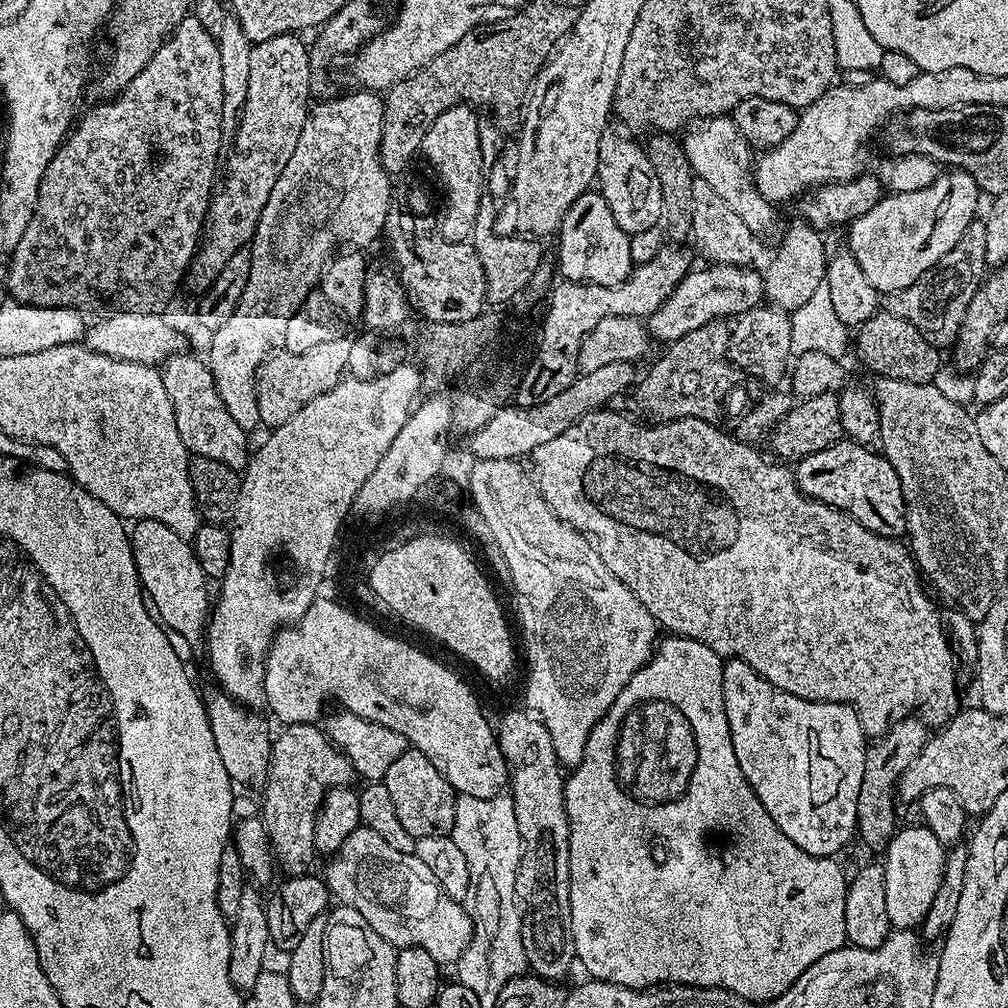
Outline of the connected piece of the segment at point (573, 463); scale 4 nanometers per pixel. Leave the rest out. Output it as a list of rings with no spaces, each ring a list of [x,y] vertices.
[[[608,410],[588,413],[579,422],[570,425],[564,433],[533,450],[530,455],[530,472],[548,508],[554,510],[556,517],[574,531],[590,537],[592,547],[610,574],[614,574],[614,578],[625,584],[638,598],[638,602],[650,610],[661,629],[669,628],[667,631],[673,636],[702,642],[702,646],[710,646],[710,650],[714,650],[714,654],[721,658],[746,662],[763,680],[770,681],[779,692],[790,694],[795,699],[821,704],[847,704],[855,708],[864,735],[868,738],[883,736],[896,721],[905,720],[913,714],[918,714],[925,725],[943,726],[961,711],[960,688],[956,685],[957,653],[942,616],[940,620],[939,610],[924,593],[925,585],[918,575],[911,551],[899,539],[874,534],[853,516],[820,500],[810,500],[803,496],[791,467],[771,459],[763,460],[750,445],[739,444],[734,437],[715,428],[717,425],[711,420],[699,420],[691,416],[656,422],[648,426],[652,428],[643,428],[616,412],[604,411]]]

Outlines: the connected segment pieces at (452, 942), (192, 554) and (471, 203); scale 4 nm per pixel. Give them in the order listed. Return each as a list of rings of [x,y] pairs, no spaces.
[[[363,826],[354,830],[343,846],[332,857],[322,871],[322,879],[329,893],[336,896],[341,905],[351,906],[370,922],[370,926],[393,948],[421,948],[441,966],[455,965],[472,941],[472,917],[469,909],[459,900],[452,900],[429,875],[425,862],[415,854],[402,854],[394,850],[374,830]]]
[[[153,520],[135,521],[130,528],[130,539],[141,589],[153,599],[155,615],[161,625],[182,634],[193,650],[203,649],[210,619],[210,580],[205,576],[202,566],[198,566],[196,551],[192,549],[191,543],[174,534],[170,526]]]
[[[456,104],[446,110],[446,114],[441,114],[434,121],[434,126],[430,126],[422,149],[422,156],[428,159],[437,182],[444,187],[444,213],[440,216],[439,234],[446,242],[455,244],[471,241],[474,218],[478,218],[478,206],[486,196],[480,185],[484,180],[484,172],[480,167],[486,164],[486,158],[478,138],[481,117],[476,112],[475,107],[466,104]]]

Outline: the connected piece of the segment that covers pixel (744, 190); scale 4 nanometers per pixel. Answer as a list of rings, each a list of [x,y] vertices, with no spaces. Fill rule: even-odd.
[[[728,114],[705,119],[701,124],[704,124],[701,128],[689,127],[682,136],[686,158],[690,158],[693,173],[705,180],[725,200],[726,206],[730,206],[730,210],[734,210],[734,214],[750,226],[752,232],[763,234],[770,231],[776,224],[777,209],[769,200],[762,198],[754,186],[754,152],[746,138]]]

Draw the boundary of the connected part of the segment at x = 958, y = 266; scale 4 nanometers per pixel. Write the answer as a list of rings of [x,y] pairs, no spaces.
[[[973,222],[964,232],[961,240],[938,261],[932,271],[927,272],[924,276],[919,276],[909,288],[903,288],[900,292],[887,293],[882,300],[883,311],[889,312],[894,318],[902,318],[902,322],[910,322],[910,326],[914,326],[914,330],[918,330],[918,334],[922,334],[922,338],[926,338],[926,342],[930,342],[934,347],[941,350],[951,349],[958,338],[970,302],[986,279],[984,268],[989,267],[986,258],[987,229],[987,223]]]

